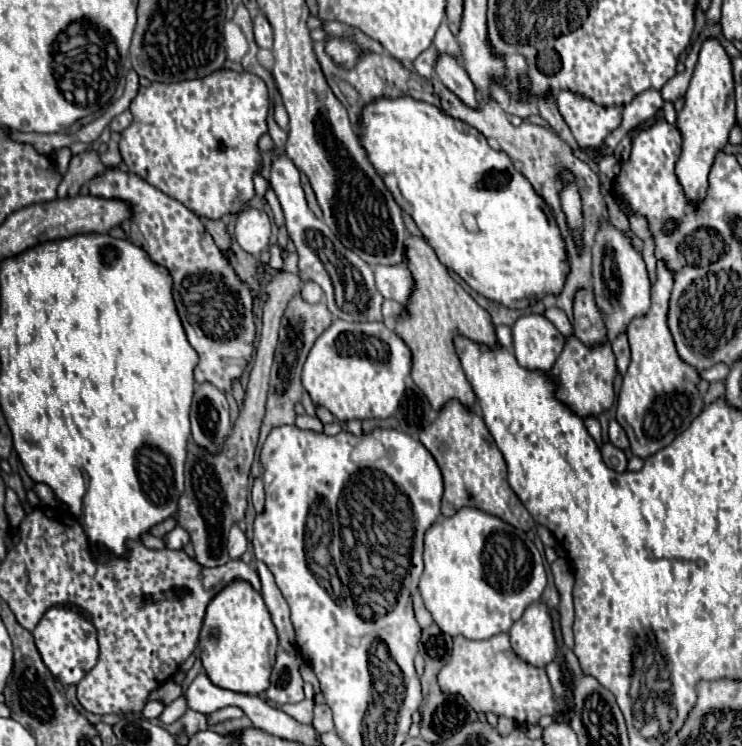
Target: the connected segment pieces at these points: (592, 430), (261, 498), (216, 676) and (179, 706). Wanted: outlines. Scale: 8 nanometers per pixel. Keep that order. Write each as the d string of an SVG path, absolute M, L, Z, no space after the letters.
M591 417L584 420L589 434L594 438L598 448L602 447L603 441L601 436L601 426L597 418Z
M255 478L253 490L251 490L251 500L253 500L255 512L257 512L257 514L261 514L261 510L265 508L265 492L263 492L263 482L261 482L259 478Z
M231 582L207 606L199 636L199 650L203 668L215 686L249 696L263 694L265 686L269 686L269 674L273 670L277 646L277 632L269 610L261 594L253 590L249 582Z
M181 696L181 698L177 698L175 702L171 702L171 704L161 712L159 720L161 720L163 724L171 724L171 722L175 722L177 718L181 718L185 710L187 710L187 702L185 702L185 696Z

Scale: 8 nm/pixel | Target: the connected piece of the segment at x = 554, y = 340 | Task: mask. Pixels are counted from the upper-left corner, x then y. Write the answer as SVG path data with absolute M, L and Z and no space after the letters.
M541 314L519 316L513 324L515 358L527 370L551 370L563 344L565 336Z

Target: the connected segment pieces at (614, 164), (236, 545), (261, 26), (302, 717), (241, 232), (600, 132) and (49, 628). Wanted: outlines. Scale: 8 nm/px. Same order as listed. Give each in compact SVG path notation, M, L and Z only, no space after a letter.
M613 155L604 157L598 165L600 172L610 179L614 179L620 173L620 163Z
M233 526L233 528L231 528L227 548L229 548L231 560L239 560L239 558L245 554L245 550L247 550L247 538L245 538L245 534L239 530L239 526Z
M257 14L253 18L253 28L255 28L255 42L259 48L273 48L273 30L269 20L263 14Z
M303 700L299 704L289 704L289 716L301 724L309 724L313 720L313 700Z
M247 208L237 216L235 240L245 252L259 256L269 248L269 238L271 238L271 222L263 210Z
M559 90L557 108L581 148L599 148L621 124L623 106L601 106L583 94Z
M61 606L49 608L43 614L41 622L35 626L33 638L35 638L35 646L37 646L45 666L51 670L51 674L55 678L59 678L59 682L65 688L77 686L85 678L85 674L97 664L99 642L97 642L95 626L89 620L85 620L83 616L79 616L67 608L61 608Z

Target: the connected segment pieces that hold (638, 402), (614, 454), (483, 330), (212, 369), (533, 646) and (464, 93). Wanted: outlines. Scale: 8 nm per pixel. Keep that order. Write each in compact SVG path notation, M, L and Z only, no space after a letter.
M657 260L657 280L651 288L651 308L643 318L635 318L629 328L631 364L623 376L623 386L617 400L617 422L625 428L631 450L639 458L653 456L657 450L669 446L681 430L687 430L693 418L701 414L703 400L697 388L701 376L677 354L673 336L669 334L669 294L673 288L673 270L665 260Z
M603 444L601 454L603 454L603 462L611 470L615 470L615 472L625 472L627 470L627 458L625 458L623 450L617 450L613 444Z
M409 238L405 246L405 264L413 272L415 290L407 304L409 316L397 320L395 332L403 338L413 354L411 378L427 396L433 410L439 412L449 400L459 400L465 408L473 410L477 398L469 380L465 378L453 340L457 336L465 336L477 344L497 348L497 336L491 324L491 316L449 276L447 268L437 260L433 248L423 238Z
M105 170L89 182L89 190L91 196L125 202L133 214L121 222L127 240L143 248L155 264L169 270L179 318L189 344L199 354L199 364L195 368L197 384L209 382L225 394L233 392L231 382L241 378L255 350L253 342L257 328L249 284L243 282L233 270L197 214L175 198L147 184L137 174Z
M535 602L509 630L517 656L533 666L545 668L557 654L553 620L545 602Z
M439 54L435 72L439 76L439 80L457 96L461 98L461 102L465 102L465 106L477 110L479 100L475 96L475 86L469 78L469 74L465 72L465 68L449 54Z

